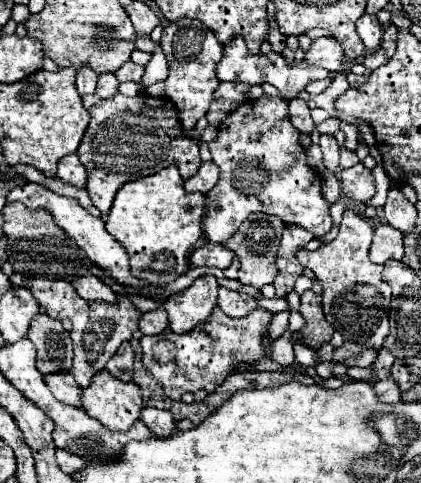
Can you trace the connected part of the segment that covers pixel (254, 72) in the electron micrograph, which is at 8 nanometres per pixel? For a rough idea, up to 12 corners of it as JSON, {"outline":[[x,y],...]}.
{"outline":[[235,36],[215,66],[221,82],[273,84],[297,98],[321,66],[287,64],[281,54],[253,56]]}

